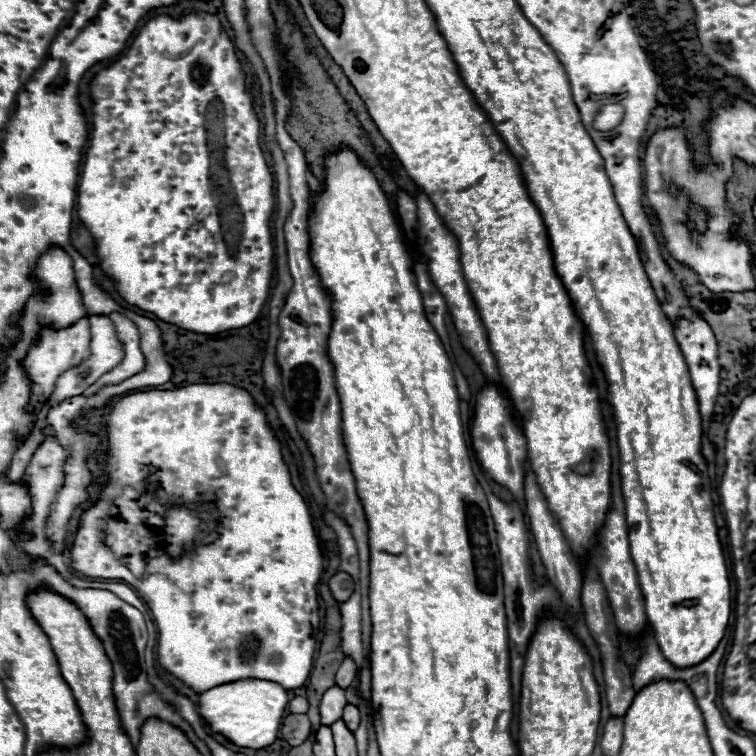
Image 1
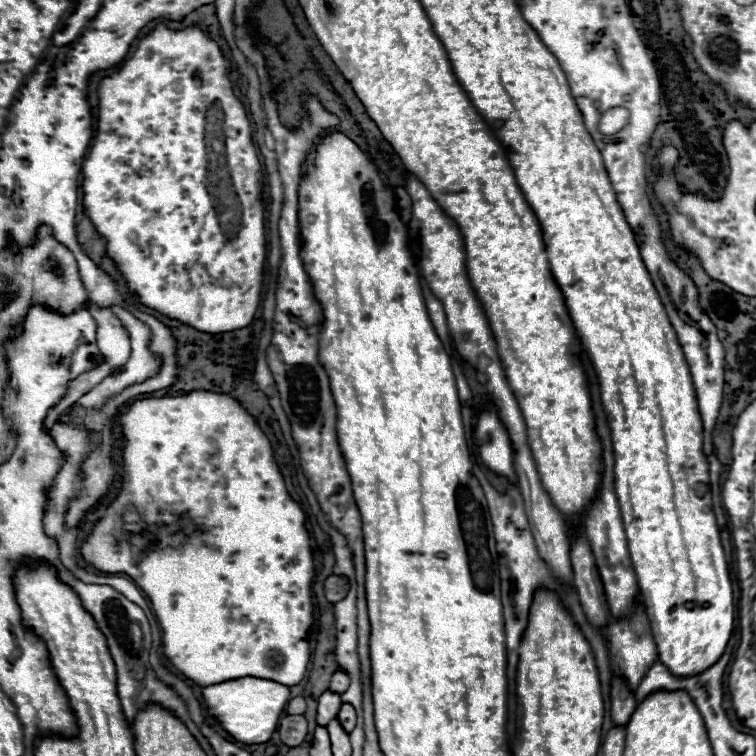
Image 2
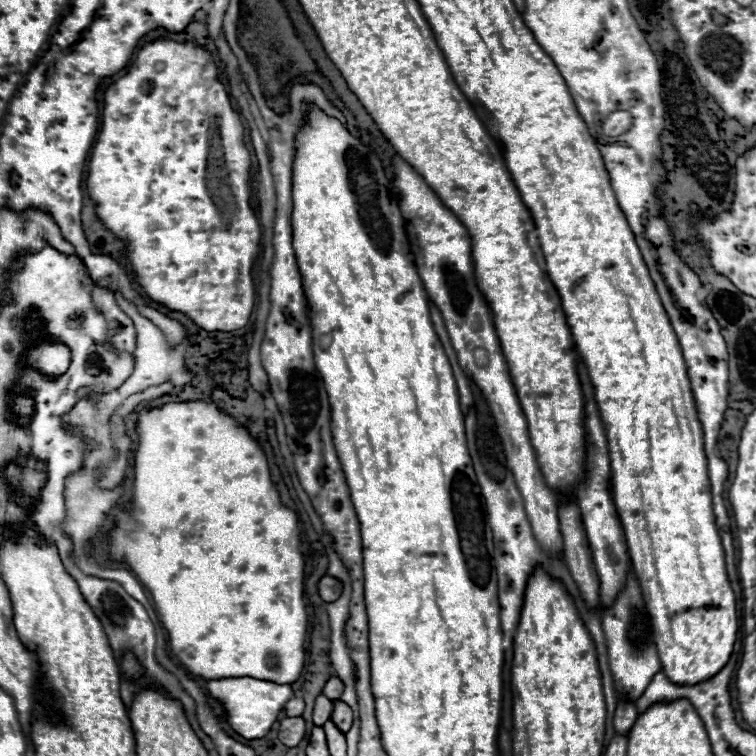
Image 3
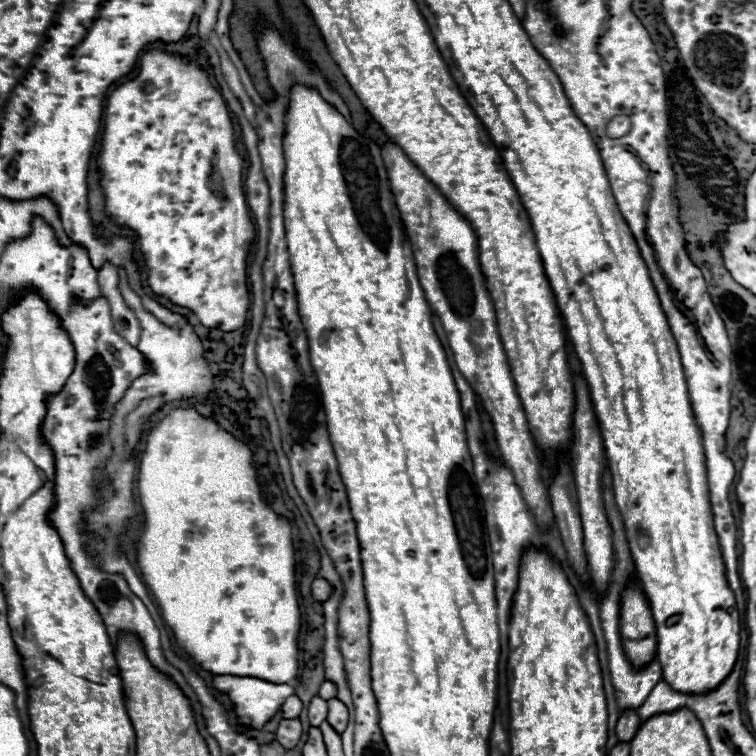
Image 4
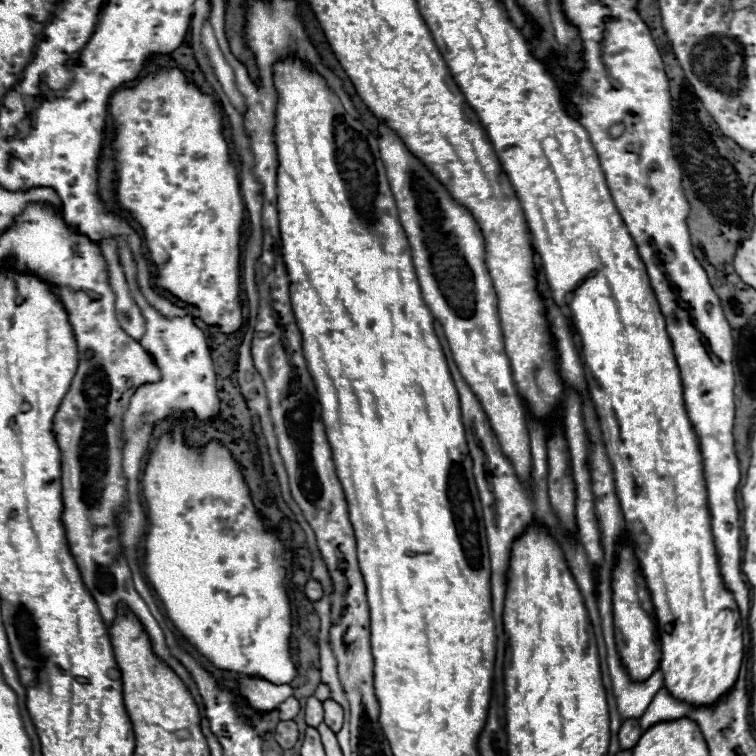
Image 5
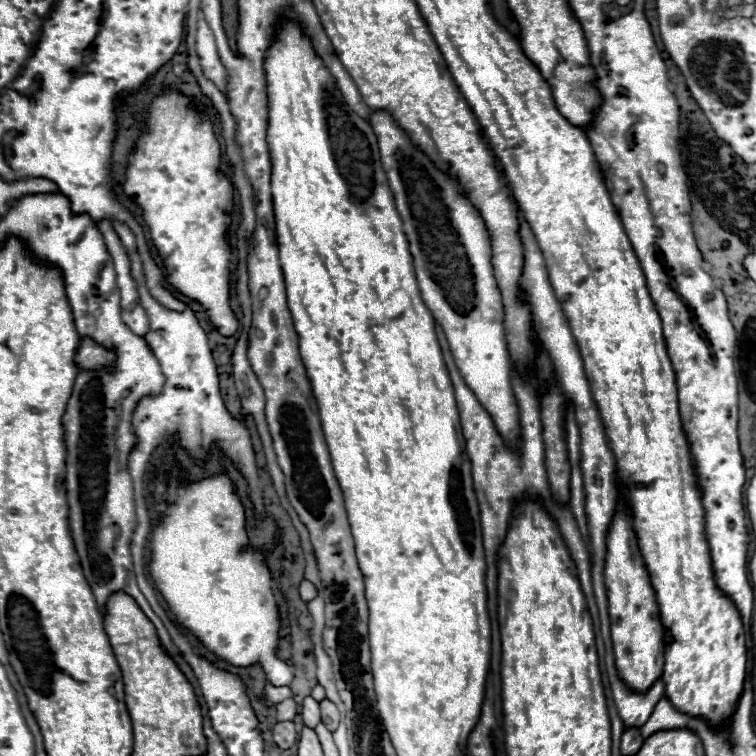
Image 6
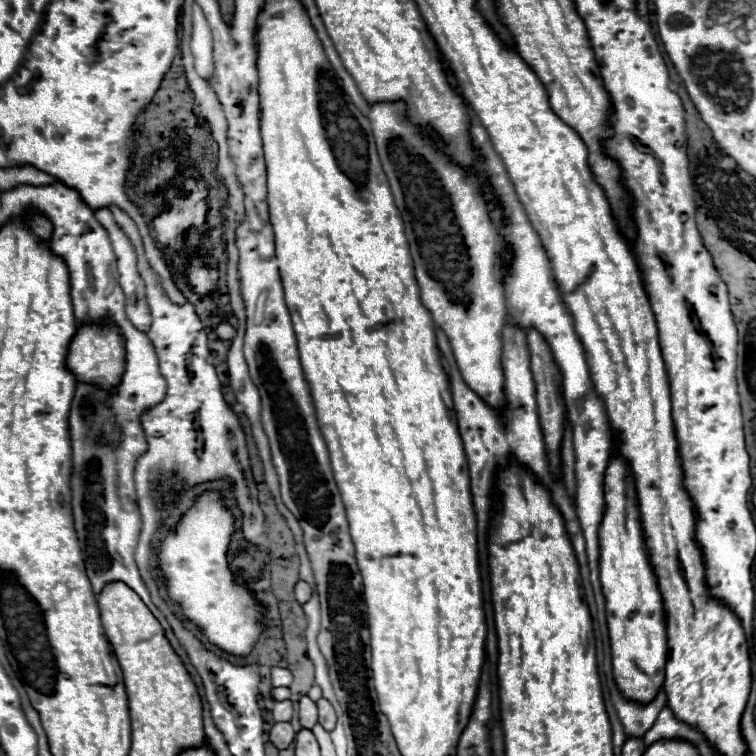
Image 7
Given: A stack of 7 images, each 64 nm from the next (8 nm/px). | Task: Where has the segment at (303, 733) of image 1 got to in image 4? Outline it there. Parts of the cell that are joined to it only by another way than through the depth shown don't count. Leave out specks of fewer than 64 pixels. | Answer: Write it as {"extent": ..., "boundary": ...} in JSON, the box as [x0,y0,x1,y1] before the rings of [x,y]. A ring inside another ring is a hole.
{"extent":[276,718,302,748],"boundary":[[[298,718],[280,720],[280,726],[276,730],[276,740],[284,748],[294,748],[300,742],[300,736],[302,736],[302,724]]]}

